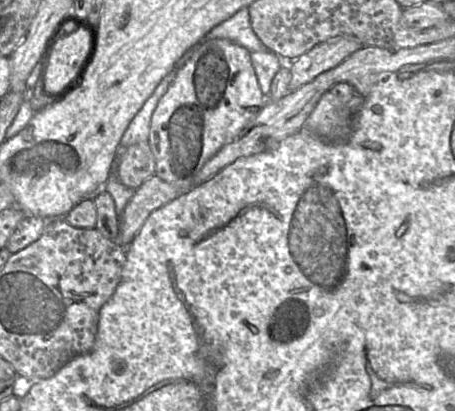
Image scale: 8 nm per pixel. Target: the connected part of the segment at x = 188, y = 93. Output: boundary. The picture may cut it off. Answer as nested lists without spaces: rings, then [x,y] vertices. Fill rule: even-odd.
[[[210,39],[198,42],[199,48],[178,70],[166,93],[160,98],[150,123],[149,145],[155,158],[155,175],[162,180],[182,187],[190,187],[202,169],[225,145],[234,141],[266,104],[250,52],[226,40]]]

